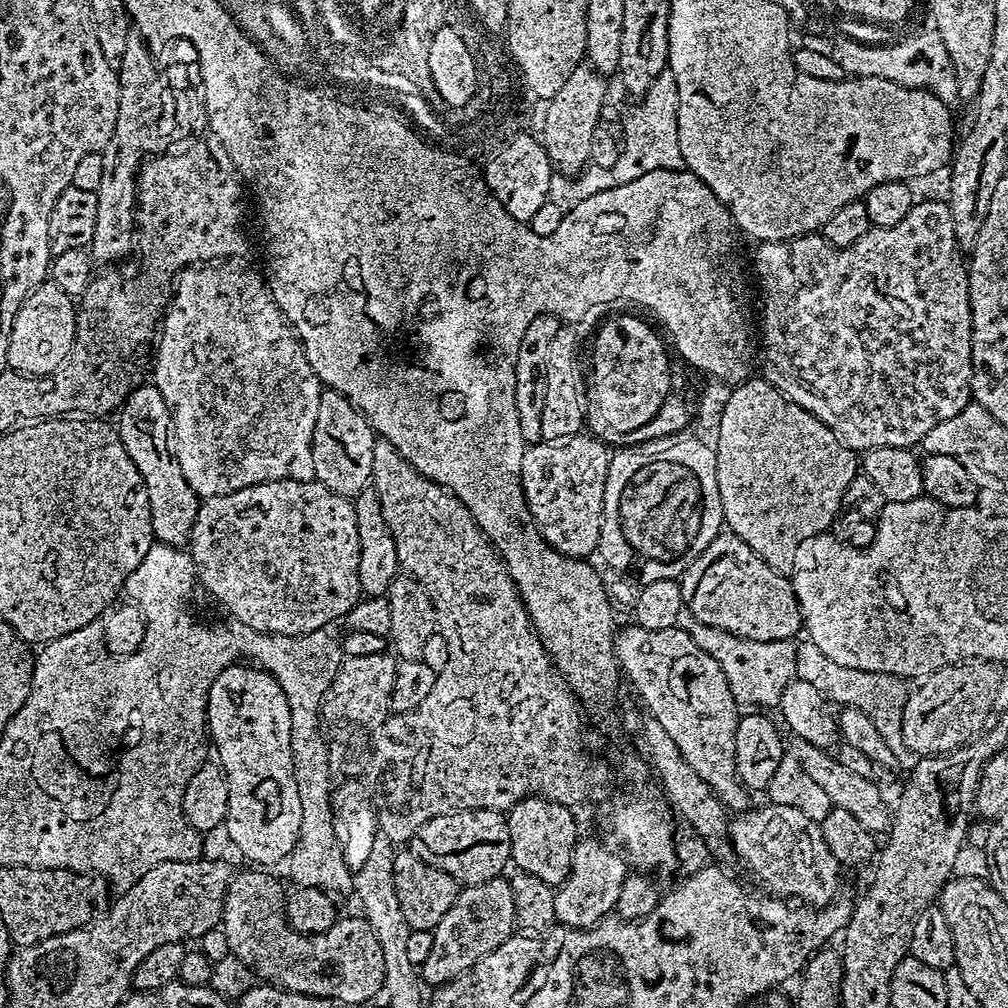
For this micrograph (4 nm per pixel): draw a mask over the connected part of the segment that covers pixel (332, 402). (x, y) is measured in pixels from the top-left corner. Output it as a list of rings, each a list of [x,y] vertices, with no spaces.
[[[331,390],[320,393],[318,418],[312,435],[312,457],[316,479],[334,494],[354,498],[369,487],[374,466],[374,446],[378,437],[368,419],[342,394]]]

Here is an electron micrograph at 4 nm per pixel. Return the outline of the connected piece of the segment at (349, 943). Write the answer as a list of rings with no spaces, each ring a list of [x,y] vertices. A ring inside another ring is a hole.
[[[237,871],[235,875],[233,875],[232,879],[228,881],[228,890],[224,893],[224,906],[222,909],[222,917],[224,916],[224,921],[222,921],[222,927],[224,930],[224,937],[228,943],[228,951],[233,957],[241,960],[241,962],[244,963],[246,967],[250,968],[261,981],[271,982],[281,988],[288,988],[292,992],[304,992],[307,996],[322,996],[325,1000],[333,1002],[339,1002],[339,1000],[341,1000],[344,1004],[364,1004],[367,1000],[374,999],[376,995],[381,995],[384,987],[382,949],[378,944],[377,938],[374,936],[374,932],[371,930],[364,918],[357,915],[357,917],[348,916],[345,920],[344,917],[337,919],[336,923],[322,933],[304,935],[300,932],[296,932],[285,919],[285,897],[282,894],[280,896],[279,886],[276,885],[266,873],[264,873],[267,871],[252,871],[256,872]]]

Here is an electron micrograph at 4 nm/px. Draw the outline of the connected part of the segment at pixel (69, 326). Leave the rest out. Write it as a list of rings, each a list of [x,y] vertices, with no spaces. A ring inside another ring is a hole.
[[[45,282],[25,298],[8,335],[7,367],[22,376],[53,375],[71,357],[76,342],[76,314],[73,297],[62,294],[58,286]]]

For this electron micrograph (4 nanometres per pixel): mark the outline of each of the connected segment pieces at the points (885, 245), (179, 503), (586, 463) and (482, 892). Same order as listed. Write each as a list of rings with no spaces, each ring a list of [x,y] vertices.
[[[943,199],[940,200],[924,200],[913,203],[910,214],[906,214],[906,218],[902,218],[902,222],[891,225],[888,228],[880,228],[872,226],[864,237],[858,238],[853,245],[845,248],[835,248],[828,240],[820,234],[809,234],[806,236],[796,236],[792,240],[766,240],[755,245],[756,257],[753,258],[752,264],[756,267],[756,280],[760,283],[760,300],[764,305],[760,308],[760,332],[758,328],[758,344],[764,347],[764,372],[769,384],[775,386],[781,394],[793,400],[798,406],[802,406],[802,410],[806,410],[810,414],[814,414],[814,418],[818,418],[828,427],[843,444],[852,449],[853,453],[863,454],[869,452],[872,448],[881,448],[882,446],[890,446],[891,448],[912,448],[919,445],[922,438],[926,438],[926,434],[930,434],[930,430],[934,430],[934,426],[938,426],[938,422],[946,422],[946,418],[954,418],[954,414],[958,414],[966,405],[970,403],[972,395],[972,303],[968,297],[968,270],[962,263],[956,261],[958,249],[956,239],[954,238],[954,222],[950,218],[950,210],[947,203]]]
[[[128,412],[121,418],[120,424],[118,423],[118,431],[122,446],[126,446],[126,454],[130,454],[134,466],[138,466],[138,474],[142,474],[142,482],[146,486],[153,537],[161,544],[184,546],[187,545],[188,537],[192,535],[200,500],[195,490],[186,482],[182,466],[178,466],[178,458],[170,443],[169,421],[161,416],[153,418],[152,424],[156,427],[156,433],[152,433],[148,432],[146,417]]]
[[[581,434],[525,447],[520,485],[545,540],[564,556],[588,558],[599,549],[610,448]]]
[[[497,878],[461,887],[454,906],[450,906],[442,922],[438,922],[438,926],[431,929],[433,945],[422,965],[423,983],[439,986],[458,979],[469,972],[483,956],[502,946],[502,942],[506,942],[513,935],[515,928],[514,894],[507,879]]]

